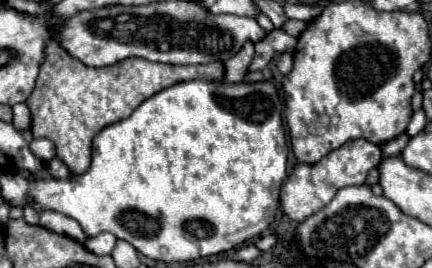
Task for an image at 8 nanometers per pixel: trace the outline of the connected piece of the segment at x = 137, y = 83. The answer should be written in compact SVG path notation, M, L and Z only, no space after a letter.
M55 39L47 43L45 57L47 59L41 65L35 91L27 99L27 107L31 111L31 131L33 137L47 137L57 145L57 157L71 169L73 175L81 175L89 169L91 141L105 125L127 119L145 99L165 87L191 79L221 81L225 73L221 61L181 67L151 63L147 59L125 59L121 63L95 69L85 67L79 59L71 57Z

